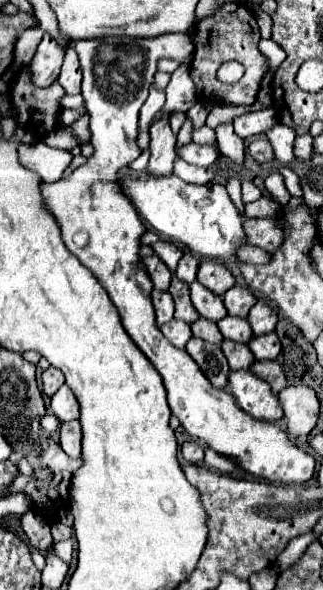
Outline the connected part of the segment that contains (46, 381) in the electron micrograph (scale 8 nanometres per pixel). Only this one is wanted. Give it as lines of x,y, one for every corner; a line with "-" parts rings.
50,366
48,370
42,372
42,392
46,396
52,396
62,384
64,384
64,374
58,368

